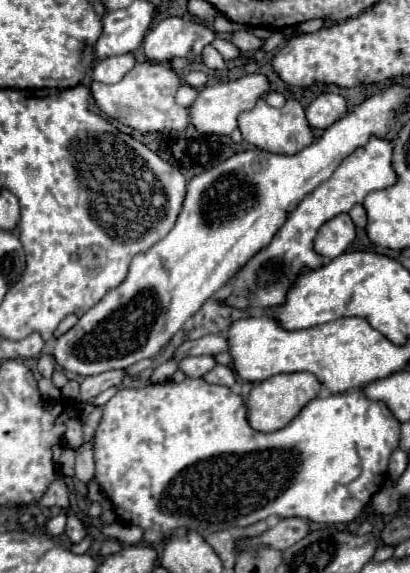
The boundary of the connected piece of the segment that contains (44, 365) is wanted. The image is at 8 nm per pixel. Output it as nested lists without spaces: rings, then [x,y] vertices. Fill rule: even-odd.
[[[41,355],[41,357],[39,357],[39,365],[37,365],[37,369],[39,369],[39,373],[41,373],[45,379],[51,379],[53,369],[55,369],[55,363],[53,363],[51,355]]]

